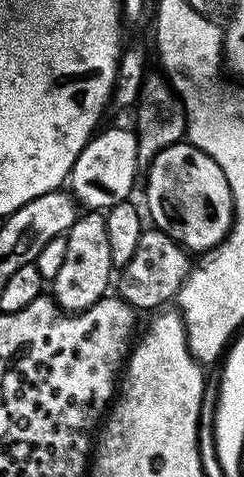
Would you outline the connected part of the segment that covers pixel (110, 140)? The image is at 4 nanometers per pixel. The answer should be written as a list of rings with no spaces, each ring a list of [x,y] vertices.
[[[121,126],[105,129],[98,129],[94,133],[83,152],[79,152],[75,164],[67,171],[68,193],[73,195],[78,207],[89,212],[107,212],[115,204],[130,201],[129,193],[133,185],[139,182],[136,133]]]

